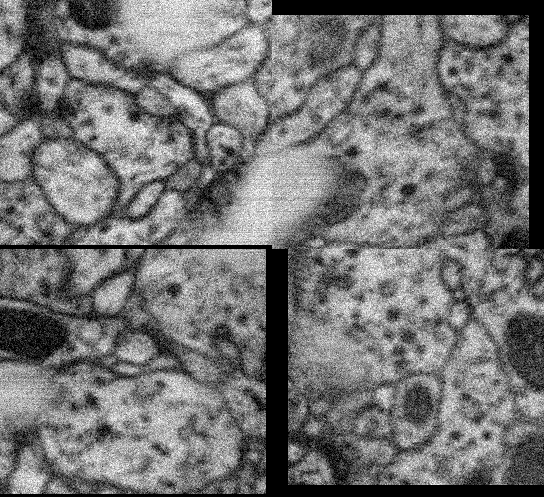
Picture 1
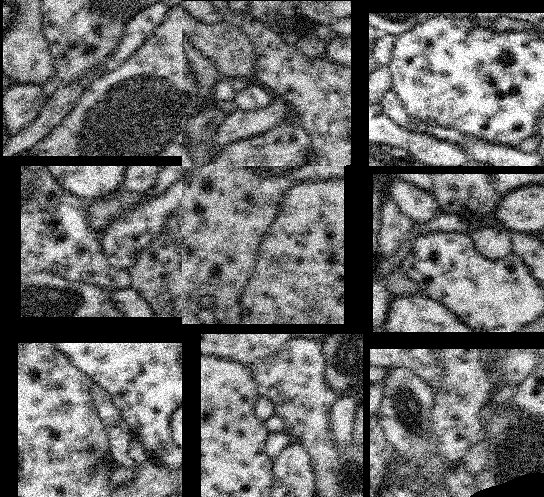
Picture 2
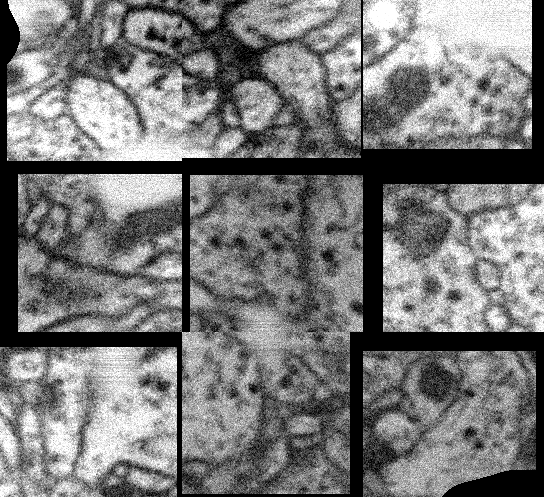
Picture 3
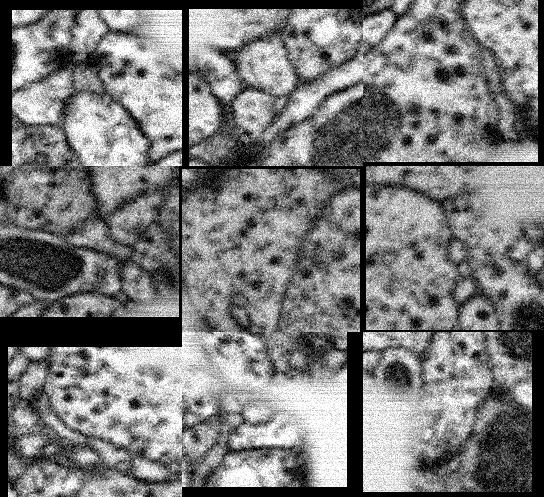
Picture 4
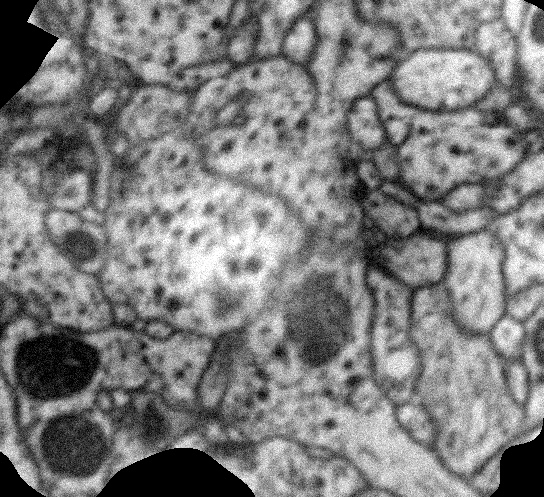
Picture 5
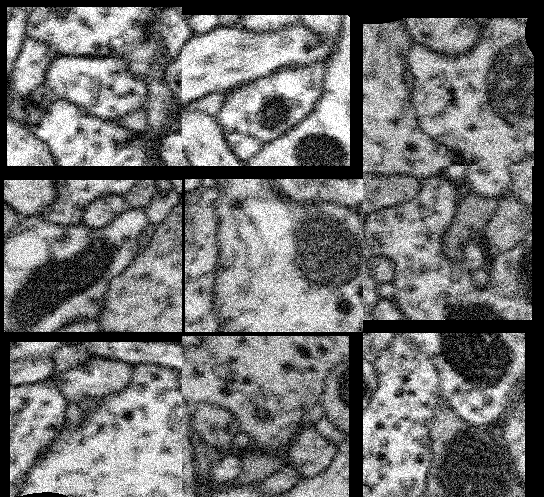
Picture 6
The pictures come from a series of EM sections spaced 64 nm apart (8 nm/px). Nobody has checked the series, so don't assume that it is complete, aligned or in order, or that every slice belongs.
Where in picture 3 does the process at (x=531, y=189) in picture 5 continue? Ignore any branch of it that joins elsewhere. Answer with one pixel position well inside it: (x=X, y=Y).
(x=176, y=35)

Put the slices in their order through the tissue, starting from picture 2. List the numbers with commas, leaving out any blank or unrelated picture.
2, 4, 1, 5, 3, 6

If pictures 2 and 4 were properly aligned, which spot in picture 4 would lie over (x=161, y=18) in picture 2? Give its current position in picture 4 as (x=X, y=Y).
(x=390, y=27)

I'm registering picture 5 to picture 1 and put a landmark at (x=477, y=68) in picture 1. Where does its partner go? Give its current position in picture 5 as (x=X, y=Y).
(x=331, y=490)

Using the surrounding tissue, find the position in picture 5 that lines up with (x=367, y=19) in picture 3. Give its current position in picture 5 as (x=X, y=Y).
(x=406, y=347)

